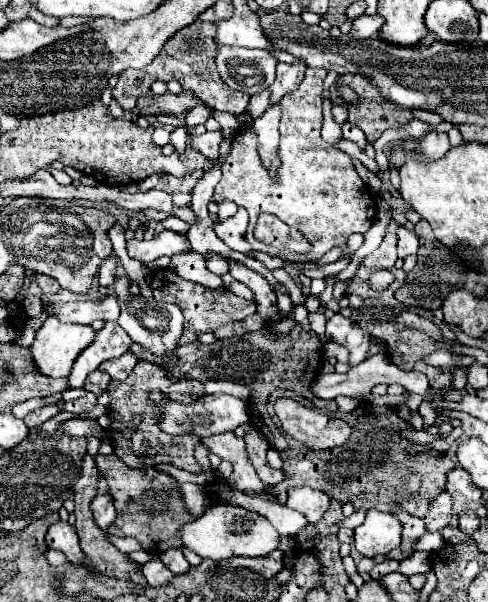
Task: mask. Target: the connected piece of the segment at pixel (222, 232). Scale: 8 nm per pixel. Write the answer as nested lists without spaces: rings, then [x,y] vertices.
[[[240,208],[232,218],[224,220],[222,224],[216,224],[216,234],[232,250],[238,250],[238,252],[248,254],[250,252],[250,244],[244,238],[246,226],[248,226],[248,212]]]

